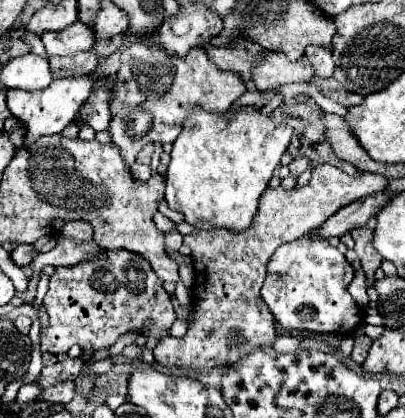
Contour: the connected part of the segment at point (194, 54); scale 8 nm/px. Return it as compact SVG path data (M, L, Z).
M140 33L132 35L130 47L122 51L116 79L118 83L114 83L110 99L112 121L108 133L128 163L148 143L174 143L194 105L202 105L212 113L224 113L246 91L244 81L230 71L218 71L202 47L192 47L186 57L178 57L170 55L164 47L150 47L146 35Z

